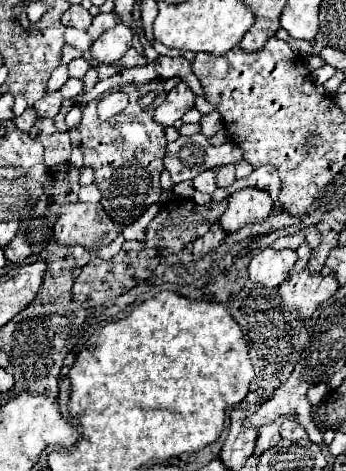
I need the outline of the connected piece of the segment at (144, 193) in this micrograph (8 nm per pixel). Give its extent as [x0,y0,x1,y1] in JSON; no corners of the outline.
[78,79,166,223]

